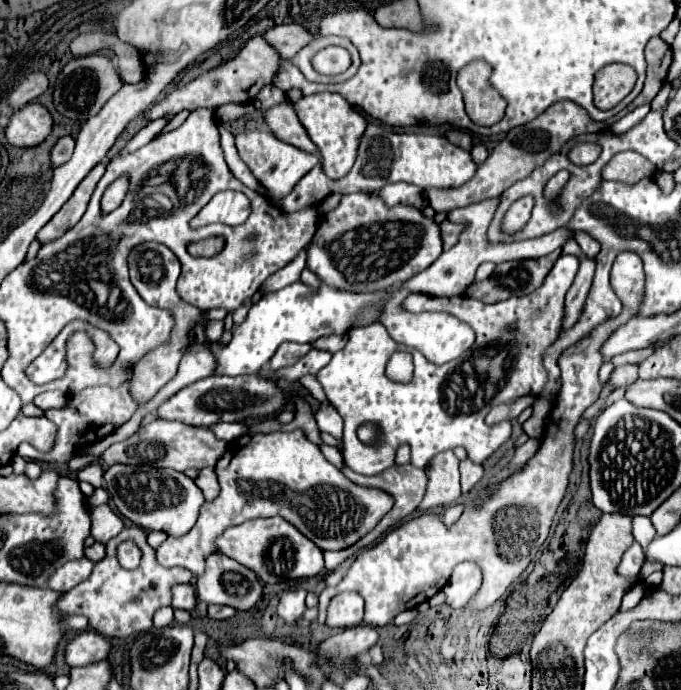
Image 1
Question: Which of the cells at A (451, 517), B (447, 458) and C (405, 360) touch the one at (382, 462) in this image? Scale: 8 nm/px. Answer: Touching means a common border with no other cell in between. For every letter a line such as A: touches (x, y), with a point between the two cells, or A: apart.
A: apart
B: touches (436, 454)
C: touches (412, 367)

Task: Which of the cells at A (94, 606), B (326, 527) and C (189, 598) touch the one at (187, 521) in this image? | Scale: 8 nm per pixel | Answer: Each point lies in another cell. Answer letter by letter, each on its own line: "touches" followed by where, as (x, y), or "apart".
A: touches (142, 527)
B: touches (192, 526)
C: apart

